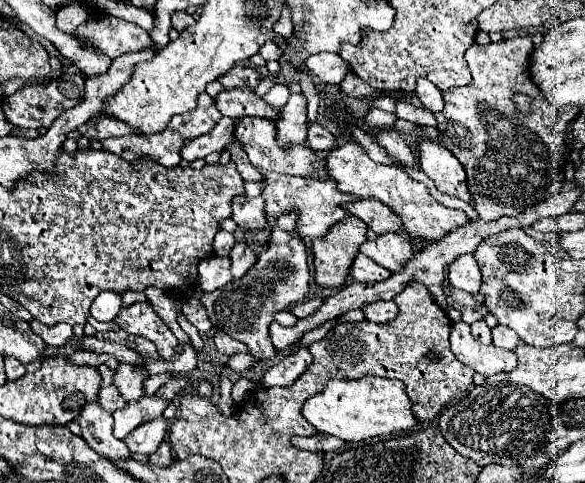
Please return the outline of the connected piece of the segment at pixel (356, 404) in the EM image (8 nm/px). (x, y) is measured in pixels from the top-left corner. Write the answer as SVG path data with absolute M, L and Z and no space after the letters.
M382 377L328 381L322 393L316 393L304 403L304 417L320 433L336 435L344 441L364 441L370 437L408 431L418 423L412 411L412 401L406 393L406 385L402 381Z

